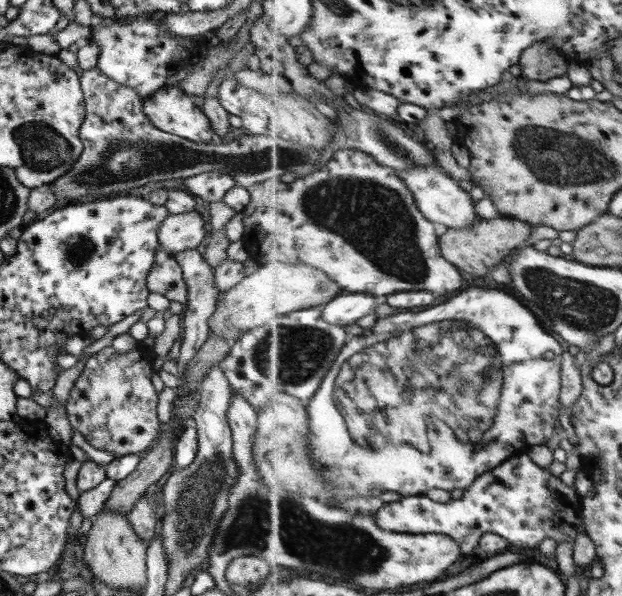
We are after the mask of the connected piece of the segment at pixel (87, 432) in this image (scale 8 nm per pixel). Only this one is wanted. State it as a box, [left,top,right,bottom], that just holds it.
[65,346,163,458]

